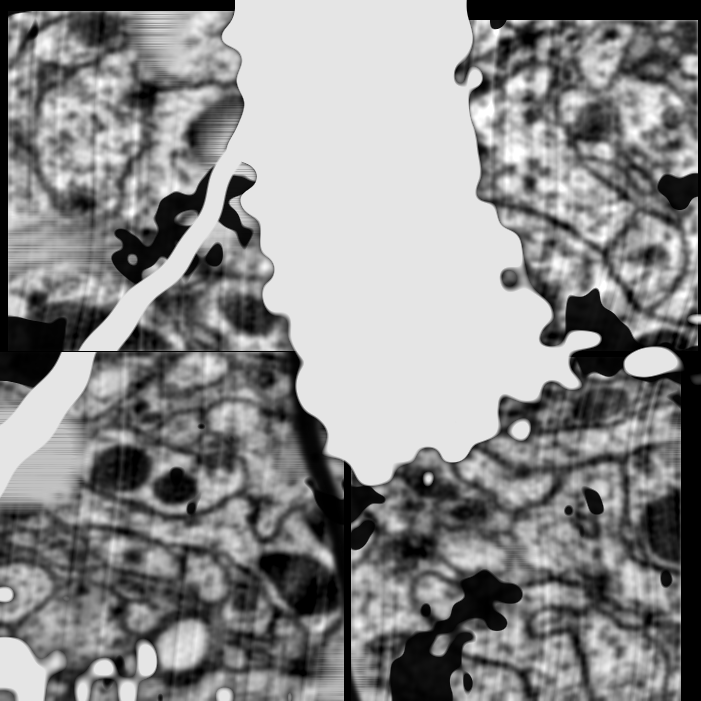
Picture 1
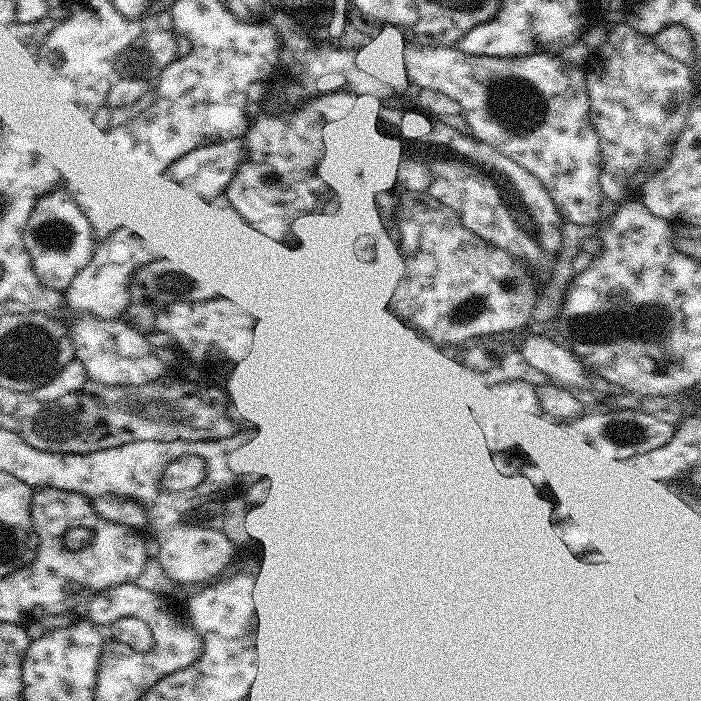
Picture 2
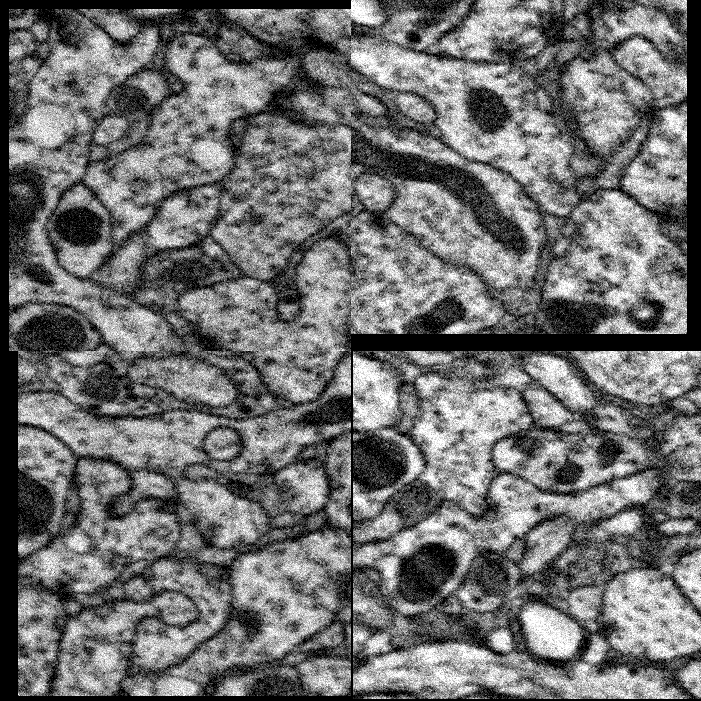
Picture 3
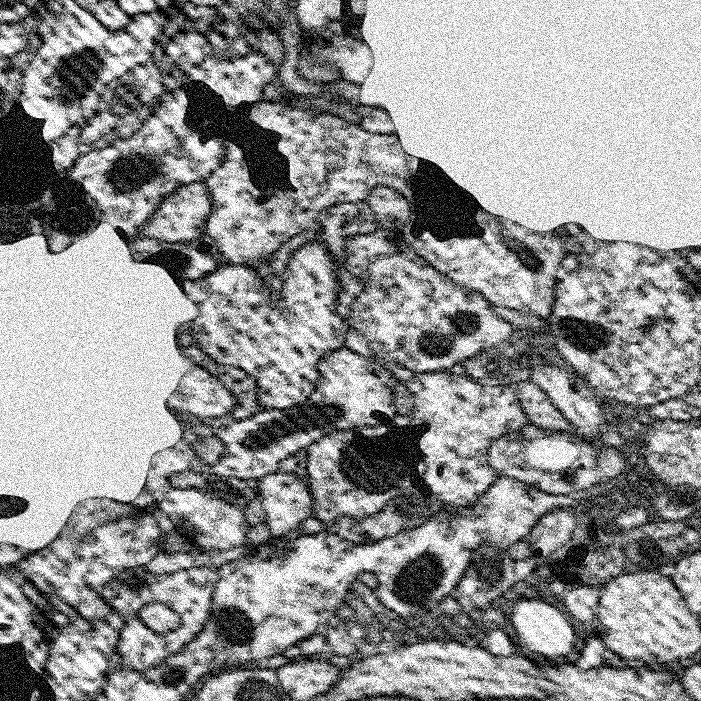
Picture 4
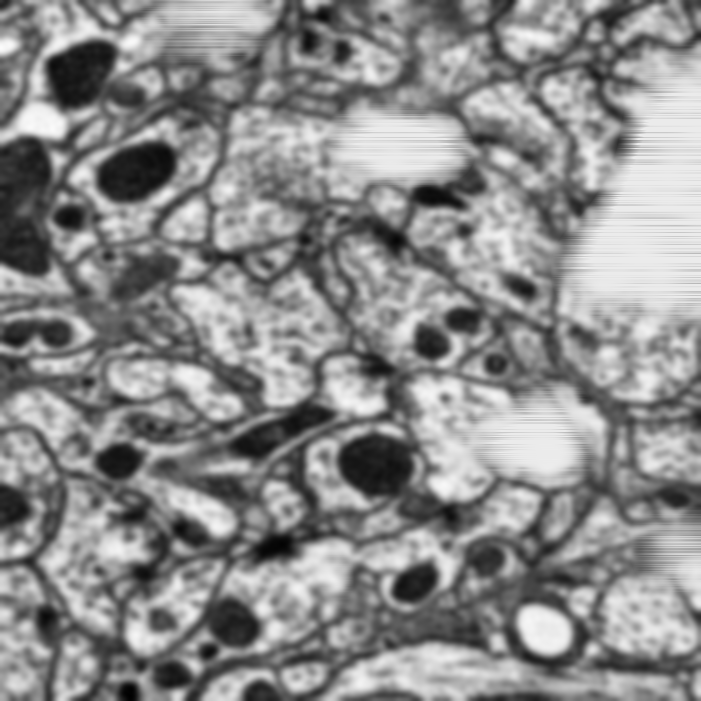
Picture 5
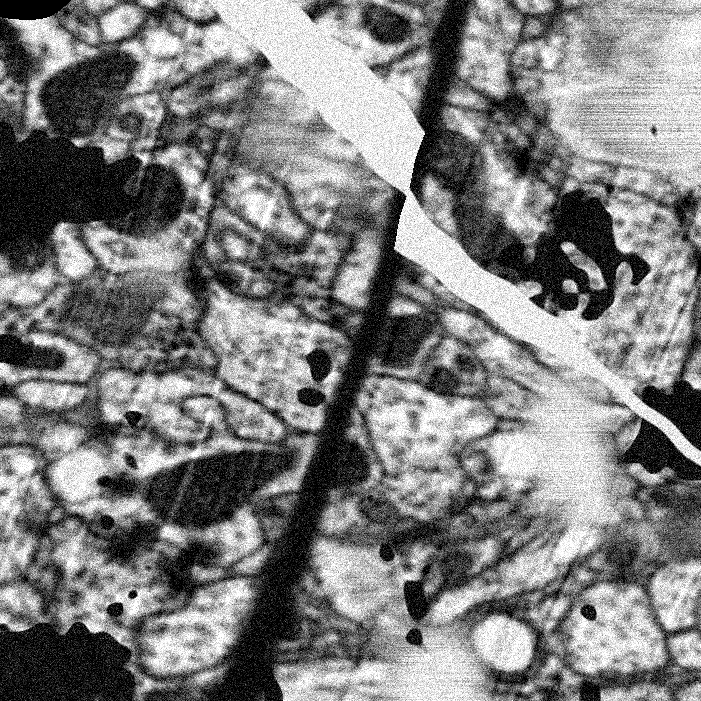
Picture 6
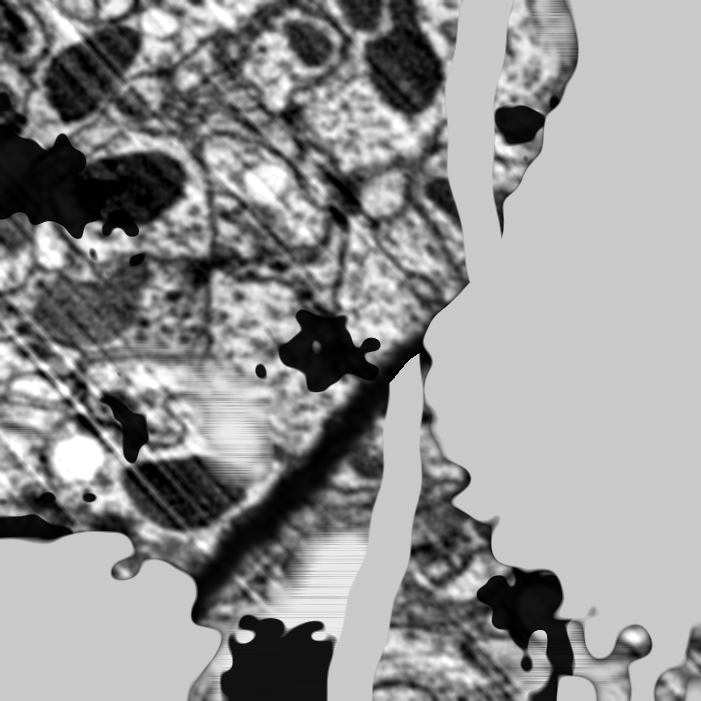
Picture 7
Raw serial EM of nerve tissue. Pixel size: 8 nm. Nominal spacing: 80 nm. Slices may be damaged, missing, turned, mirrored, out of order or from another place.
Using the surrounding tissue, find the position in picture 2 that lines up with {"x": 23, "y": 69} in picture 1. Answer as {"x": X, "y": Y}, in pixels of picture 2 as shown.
{"x": 699, "y": 38}

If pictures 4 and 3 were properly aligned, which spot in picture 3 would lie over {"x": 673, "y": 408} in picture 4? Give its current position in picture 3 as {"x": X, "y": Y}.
{"x": 675, "y": 405}

